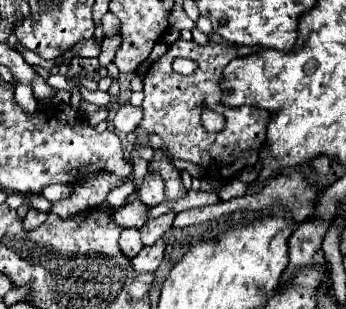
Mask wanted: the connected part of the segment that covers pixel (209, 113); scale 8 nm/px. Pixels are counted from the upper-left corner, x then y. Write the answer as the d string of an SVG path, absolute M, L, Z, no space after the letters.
M202 107L202 119L200 121L202 121L202 127L206 131L222 131L224 125L226 125L224 115L220 115L220 113L216 113L216 111L208 109L208 107Z

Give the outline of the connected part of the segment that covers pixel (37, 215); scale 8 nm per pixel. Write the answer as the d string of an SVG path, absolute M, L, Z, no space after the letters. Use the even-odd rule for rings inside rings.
M30 209L30 211L28 211L28 215L26 215L26 219L24 219L24 229L26 229L26 231L36 229L44 219L46 219L46 213L36 211L36 209Z

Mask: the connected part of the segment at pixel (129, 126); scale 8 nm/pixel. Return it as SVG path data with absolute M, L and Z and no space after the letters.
M126 103L126 105L118 107L118 111L116 111L114 119L112 119L112 125L114 125L116 131L128 133L128 131L134 131L138 127L140 119L142 119L142 109Z

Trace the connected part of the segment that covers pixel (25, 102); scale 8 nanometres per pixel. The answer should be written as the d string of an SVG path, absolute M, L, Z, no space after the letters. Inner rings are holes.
M17 85L14 95L17 103L28 113L28 115L34 114L39 109L38 103L29 85Z

